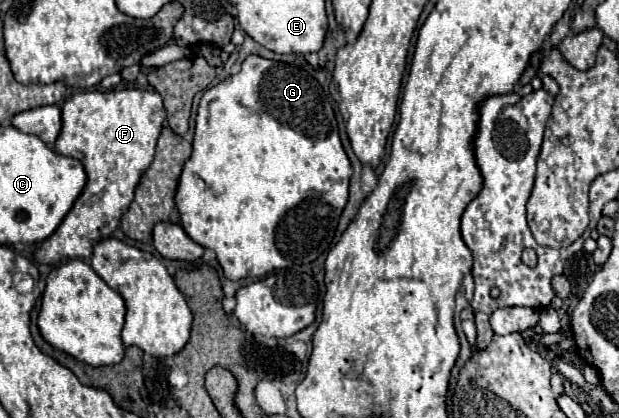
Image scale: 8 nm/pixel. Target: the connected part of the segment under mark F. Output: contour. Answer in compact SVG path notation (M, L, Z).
M81 91L61 105L61 133L53 151L79 159L87 173L87 183L71 211L55 233L37 243L35 261L57 265L67 259L89 259L93 245L107 239L133 201L133 191L141 173L151 165L159 133L165 123L163 99L155 91Z

